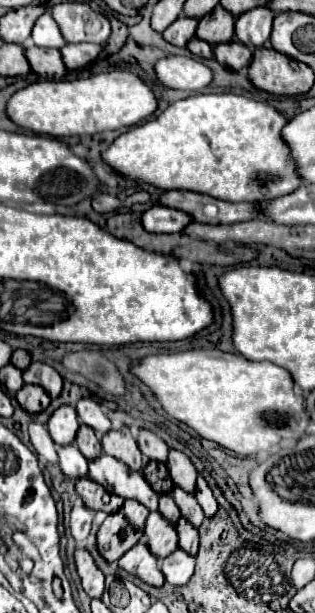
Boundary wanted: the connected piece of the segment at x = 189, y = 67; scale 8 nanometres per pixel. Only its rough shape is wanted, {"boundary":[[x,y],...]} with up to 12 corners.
{"boundary":[[170,55],[154,69],[170,89],[200,91],[212,69],[192,57]]}

